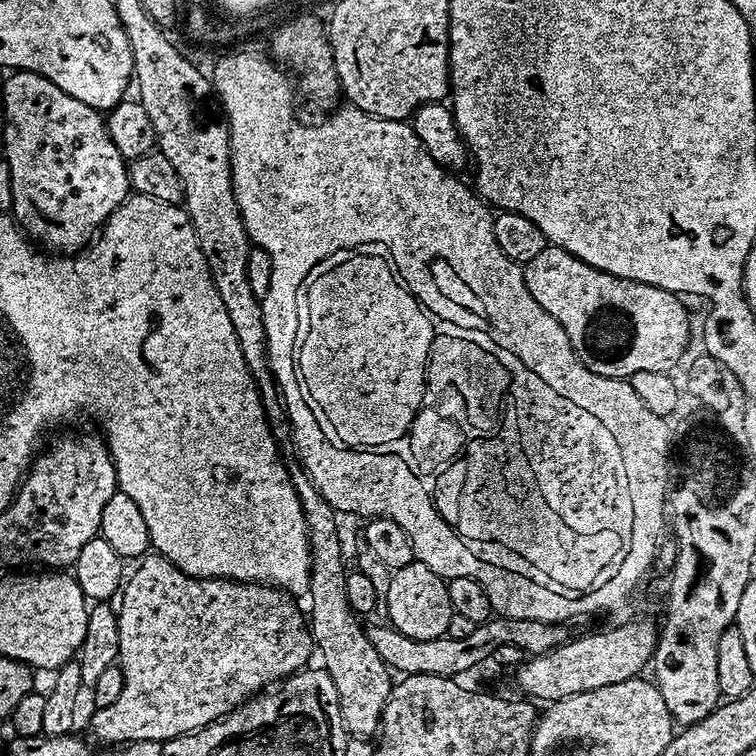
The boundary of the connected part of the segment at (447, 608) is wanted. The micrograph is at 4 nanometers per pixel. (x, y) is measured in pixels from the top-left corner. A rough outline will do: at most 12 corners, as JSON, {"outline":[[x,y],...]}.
{"outline":[[413,558],[391,573],[391,627],[429,640],[453,610],[444,577]]}

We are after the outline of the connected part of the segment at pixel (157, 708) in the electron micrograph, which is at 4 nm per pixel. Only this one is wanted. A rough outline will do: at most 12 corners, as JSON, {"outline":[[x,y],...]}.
{"outline":[[148,554],[119,593],[108,744],[205,728],[309,667],[271,584]]}

